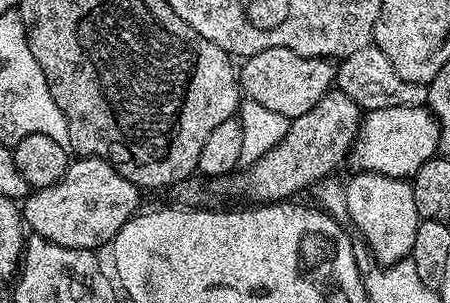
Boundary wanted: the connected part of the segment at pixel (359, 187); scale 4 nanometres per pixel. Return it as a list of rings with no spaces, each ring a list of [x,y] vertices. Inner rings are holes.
[[[354,172],[351,175],[344,182],[346,218],[366,241],[366,246],[374,257],[373,261],[384,266],[407,261],[412,252],[412,244],[416,244],[416,228],[420,221],[411,183],[405,178],[393,178],[383,174]]]

